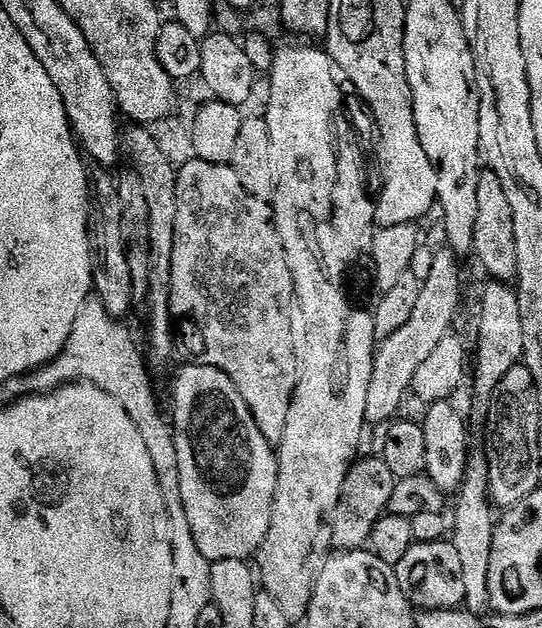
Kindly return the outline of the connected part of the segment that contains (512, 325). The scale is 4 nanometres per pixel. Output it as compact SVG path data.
M490 280L482 291L482 311L478 314L478 355L472 358L472 378L474 374L475 396L488 400L496 392L496 384L508 376L513 366L523 361L526 341L517 289L505 281Z

